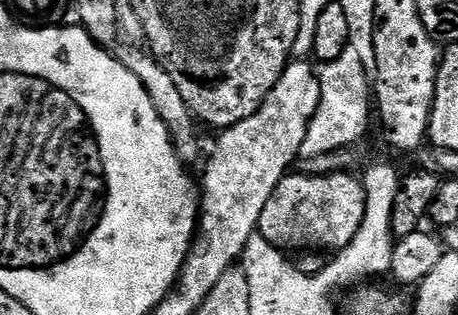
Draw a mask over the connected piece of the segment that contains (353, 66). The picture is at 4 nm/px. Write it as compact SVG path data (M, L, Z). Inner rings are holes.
M351 46L336 59L320 64L319 85L319 109L315 109L307 137L303 137L301 155L307 159L352 148L352 143L357 143L364 137L365 130L369 127L369 111L371 115L371 77L364 71L363 62Z

